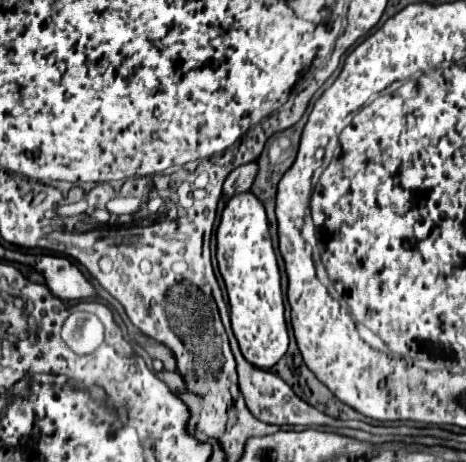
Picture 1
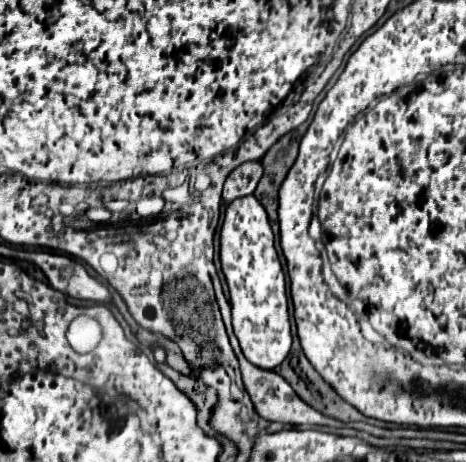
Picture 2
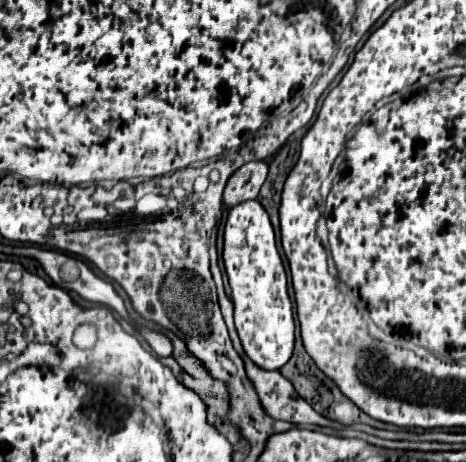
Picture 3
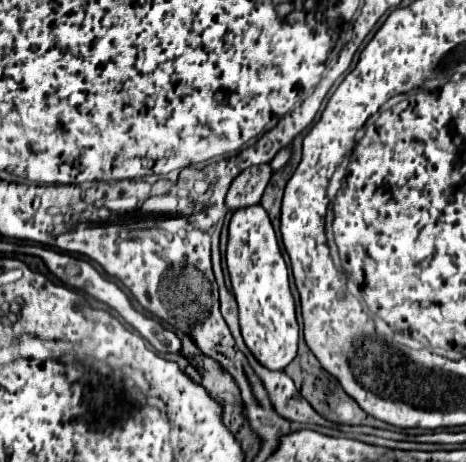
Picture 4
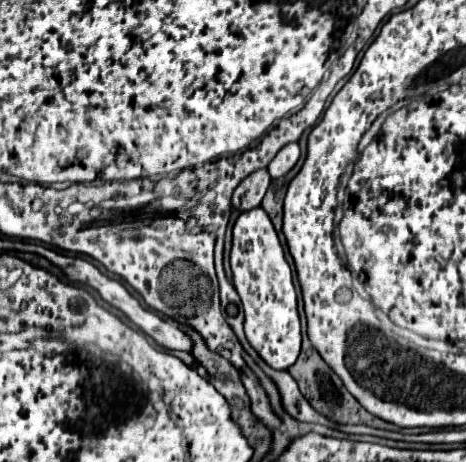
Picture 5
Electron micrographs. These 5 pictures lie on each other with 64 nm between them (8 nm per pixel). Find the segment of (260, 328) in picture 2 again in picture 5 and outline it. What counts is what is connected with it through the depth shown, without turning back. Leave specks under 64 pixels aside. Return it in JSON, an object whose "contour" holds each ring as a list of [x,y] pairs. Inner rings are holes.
{"contour":[[[254,208],[238,216],[234,224],[230,266],[232,282],[244,304],[246,338],[274,370],[288,370],[296,362],[302,342],[296,288],[278,234],[262,208]]]}

